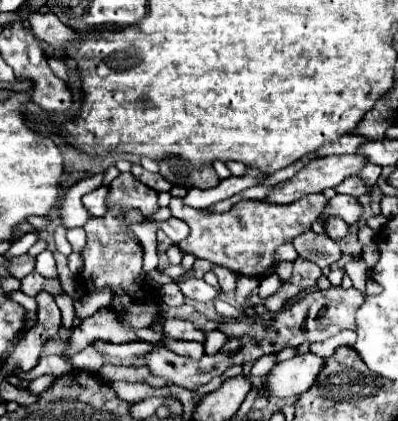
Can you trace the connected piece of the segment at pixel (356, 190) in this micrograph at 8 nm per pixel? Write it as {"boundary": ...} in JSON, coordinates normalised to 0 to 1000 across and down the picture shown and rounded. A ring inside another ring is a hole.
{"boundary":[[[884,418],[884,423],[869,423],[854,442],[844,442],[844,456],[849,461],[874,461],[874,466],[889,466],[889,470],[905,470],[910,461],[930,461],[935,447],[925,447],[920,432],[905,418]]]}

